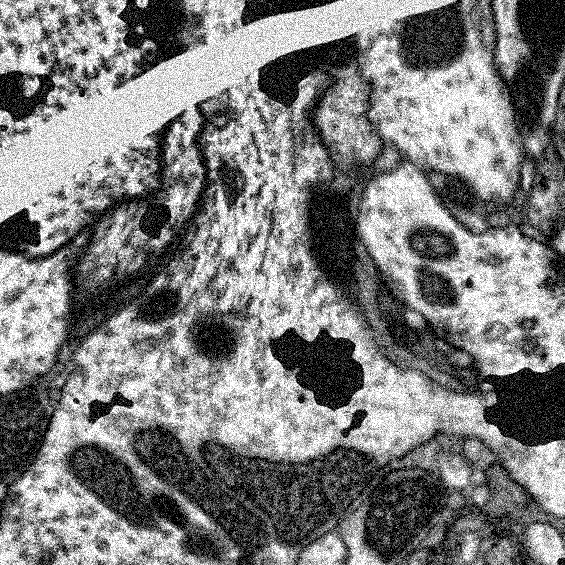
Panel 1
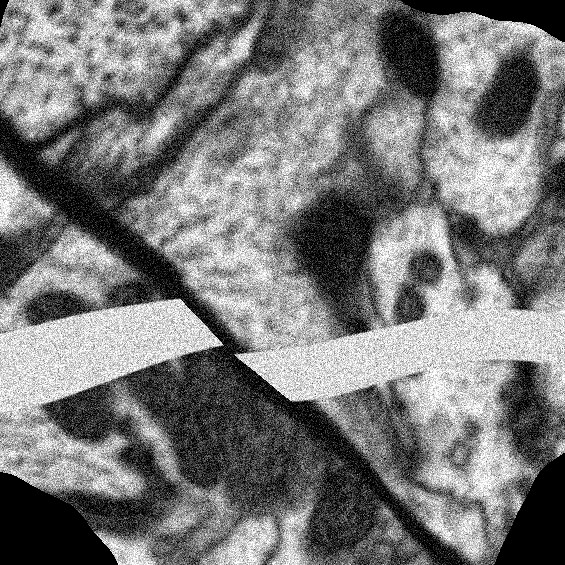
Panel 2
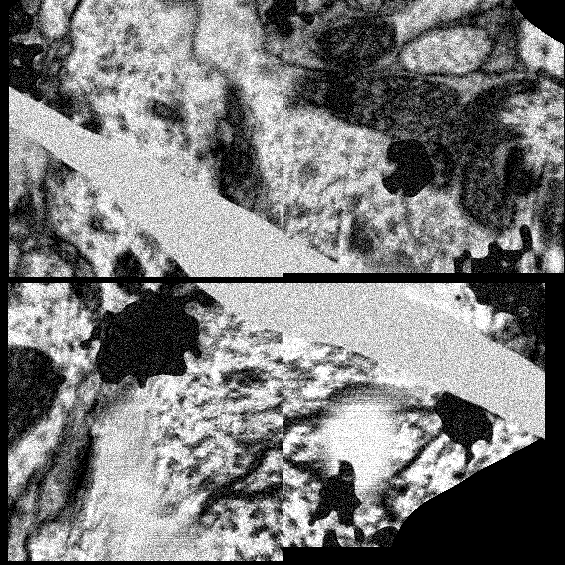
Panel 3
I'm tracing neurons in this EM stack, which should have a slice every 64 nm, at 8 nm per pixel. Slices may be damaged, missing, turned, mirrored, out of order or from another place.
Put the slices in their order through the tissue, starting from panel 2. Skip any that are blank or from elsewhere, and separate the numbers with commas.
2, 1, 3

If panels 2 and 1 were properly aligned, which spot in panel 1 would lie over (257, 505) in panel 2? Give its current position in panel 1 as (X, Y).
(310, 530)

